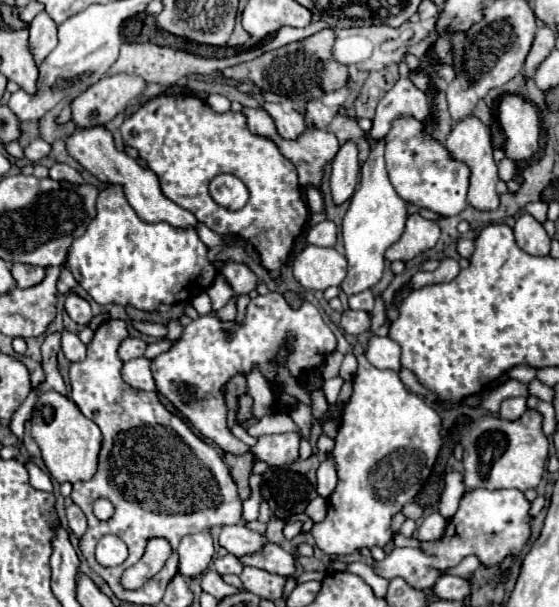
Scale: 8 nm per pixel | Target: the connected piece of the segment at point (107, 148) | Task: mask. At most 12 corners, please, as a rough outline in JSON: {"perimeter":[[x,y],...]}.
{"perimeter":[[77,129],[67,153],[103,183],[123,185],[143,221],[195,227],[151,169],[115,149],[111,131]]}

